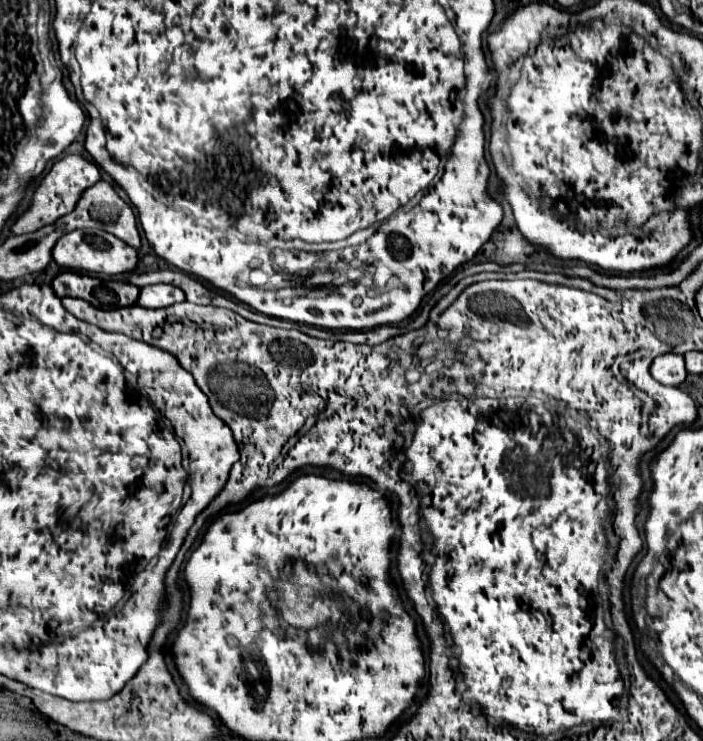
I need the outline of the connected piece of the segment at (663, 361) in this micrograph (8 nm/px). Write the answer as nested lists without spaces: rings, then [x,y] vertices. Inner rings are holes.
[[[676,353],[660,355],[654,359],[650,367],[652,377],[662,383],[662,385],[680,385],[686,379],[686,367],[684,367],[684,357]]]

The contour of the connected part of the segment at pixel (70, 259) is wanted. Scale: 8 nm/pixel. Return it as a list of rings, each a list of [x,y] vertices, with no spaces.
[[[76,229],[64,235],[56,249],[52,249],[52,257],[60,267],[76,269],[76,271],[90,271],[90,273],[106,273],[106,275],[120,275],[132,273],[138,267],[138,249],[126,245],[118,237],[100,231],[100,229]]]

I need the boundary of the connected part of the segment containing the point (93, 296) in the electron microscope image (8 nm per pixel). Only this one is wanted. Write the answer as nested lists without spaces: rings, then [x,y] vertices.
[[[62,271],[52,287],[58,297],[84,299],[98,309],[120,309],[136,305],[140,287],[122,279],[100,279],[90,275],[78,275],[72,271]]]

